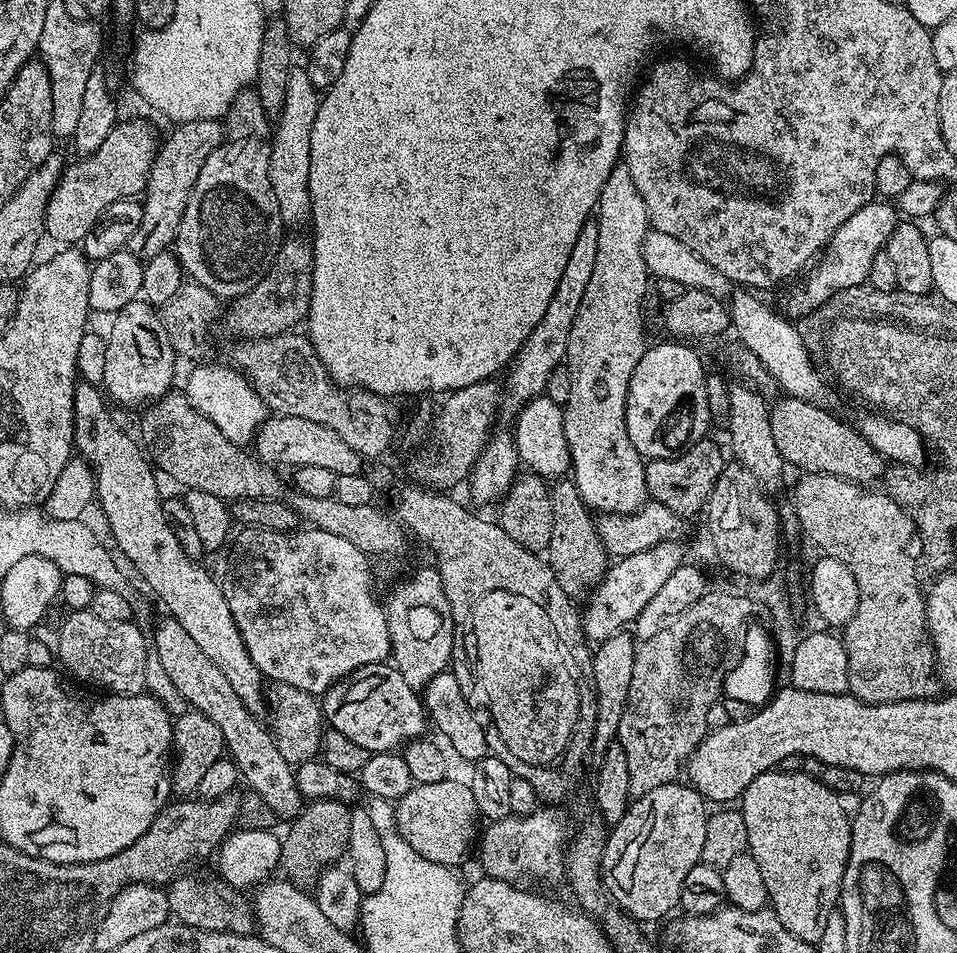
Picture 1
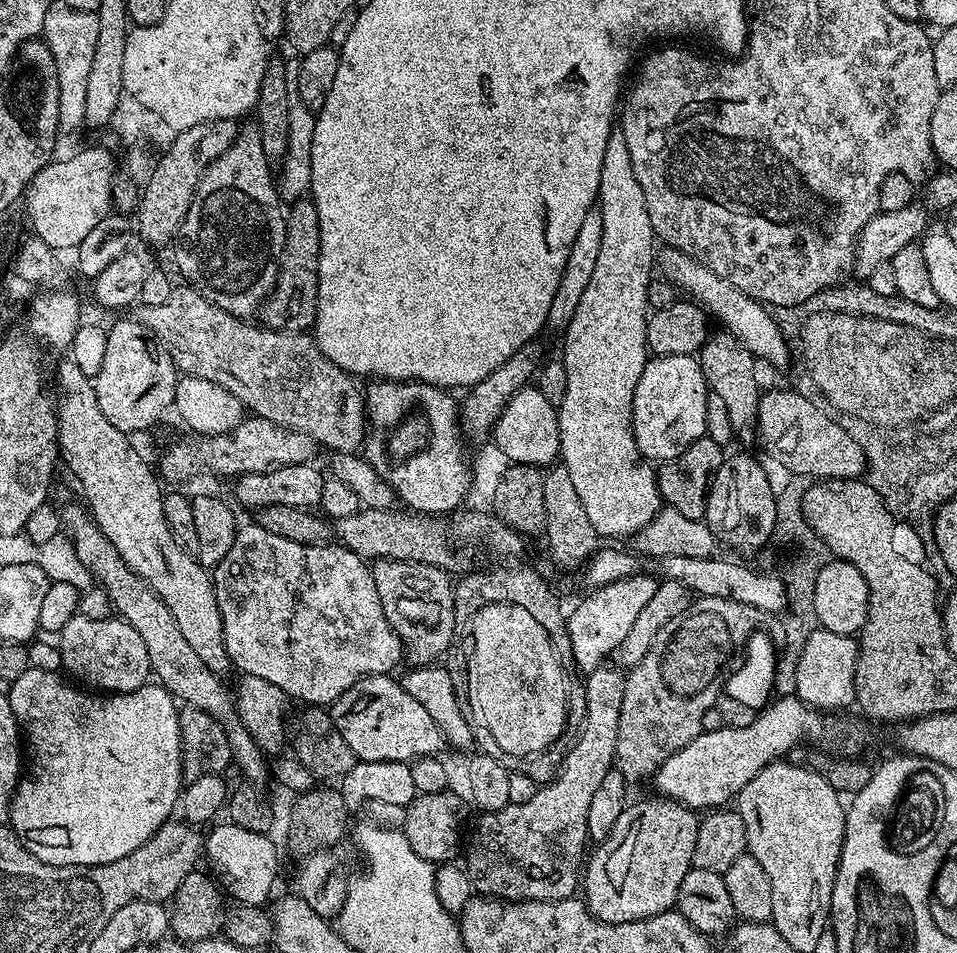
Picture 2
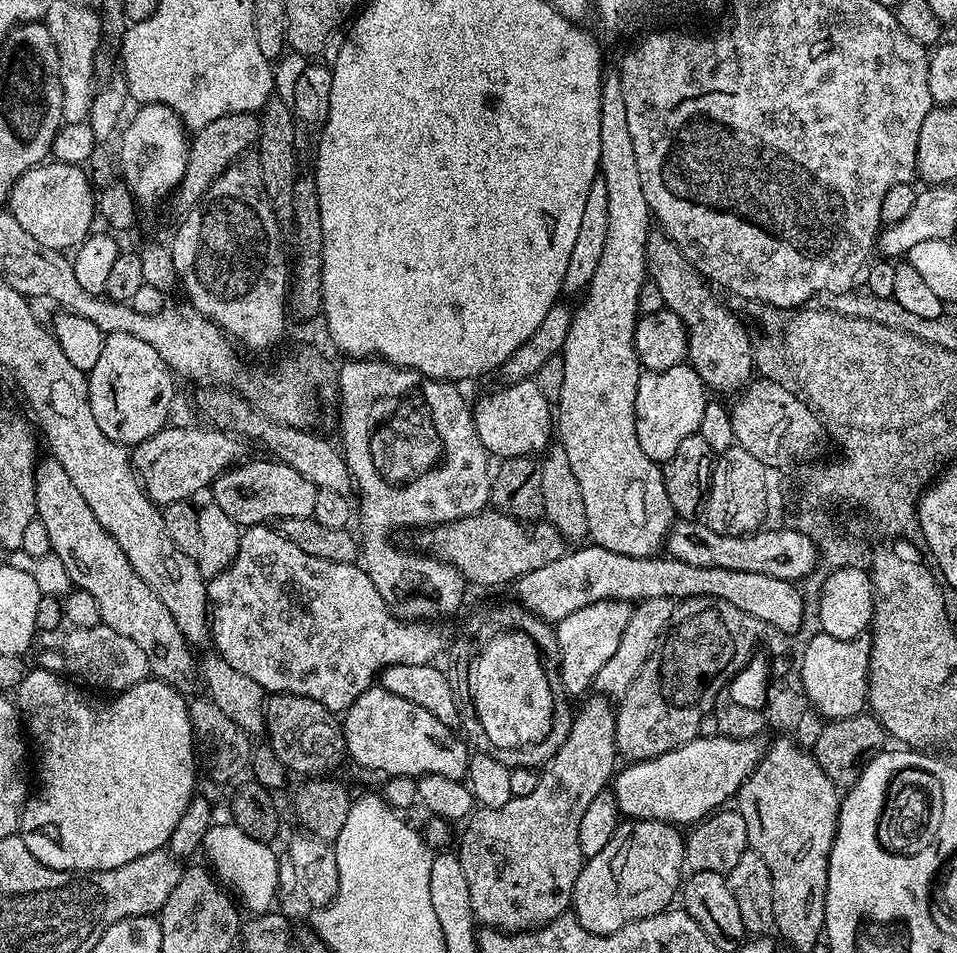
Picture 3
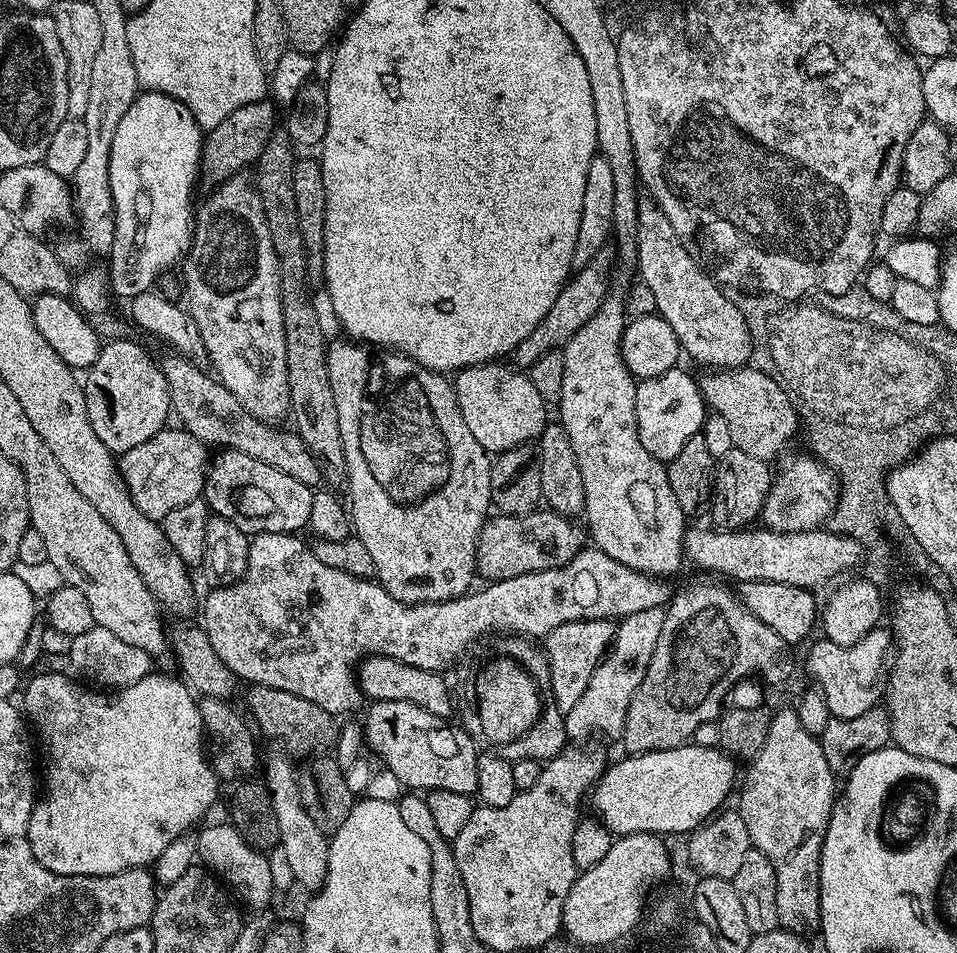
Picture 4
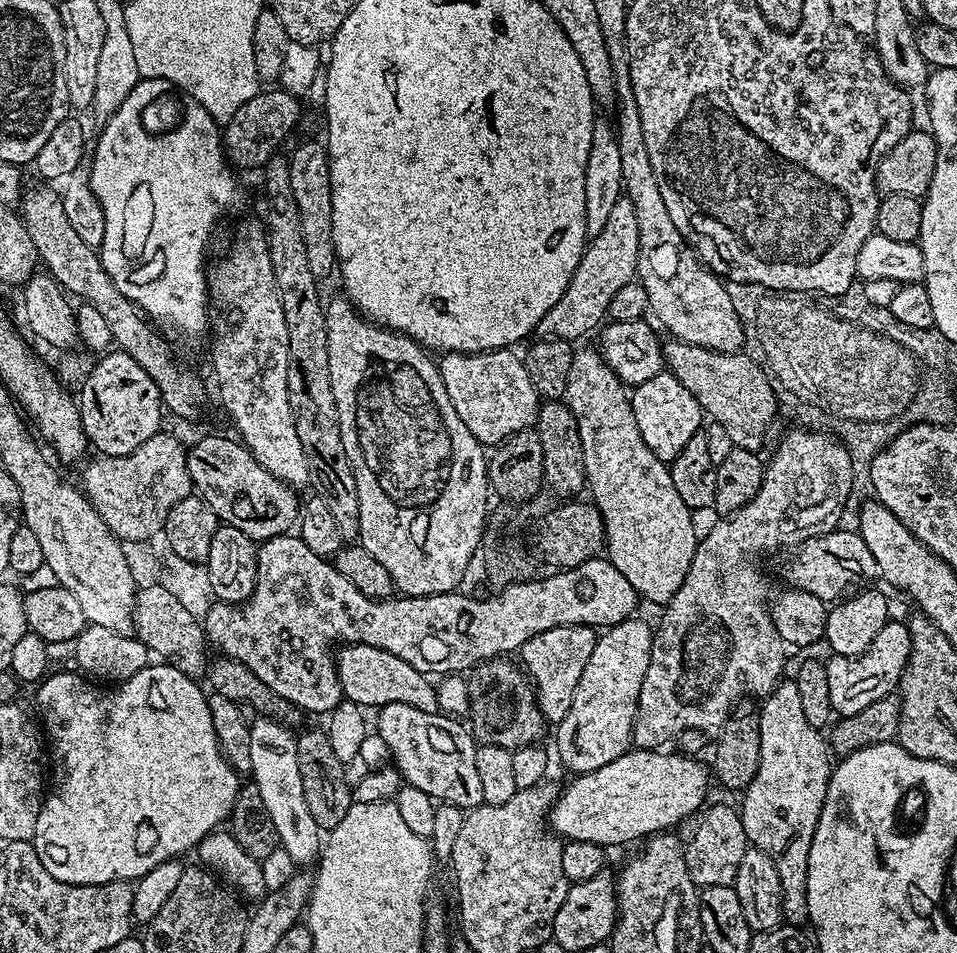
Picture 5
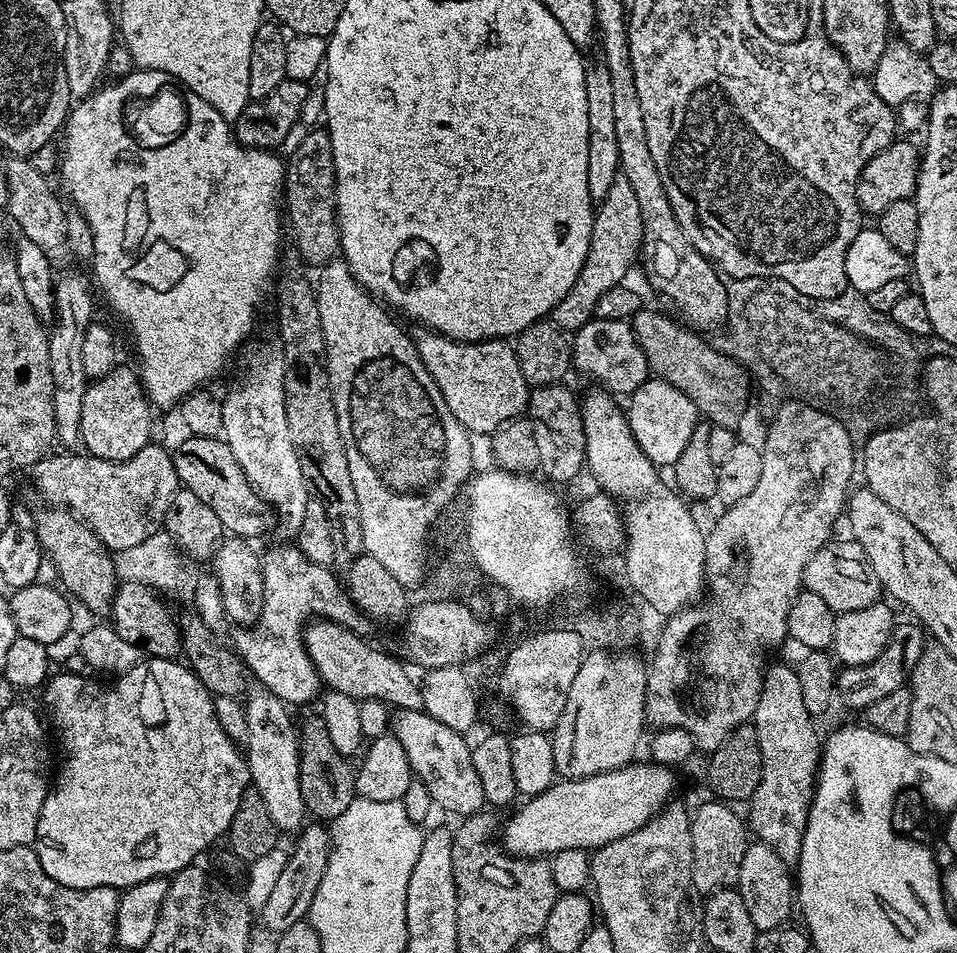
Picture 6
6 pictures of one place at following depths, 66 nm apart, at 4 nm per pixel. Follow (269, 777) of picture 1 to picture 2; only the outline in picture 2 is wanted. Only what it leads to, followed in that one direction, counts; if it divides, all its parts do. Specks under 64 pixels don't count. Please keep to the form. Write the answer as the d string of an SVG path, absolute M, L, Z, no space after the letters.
M76 504L65 506L64 512L62 511L63 527L71 539L78 558L99 581L104 593L110 598L115 615L129 623L134 630L138 630L139 637L146 642L151 675L166 691L173 693L177 701L208 712L223 726L228 733L235 767L238 766L244 771L244 776L248 779L245 781L260 786L264 779L269 779L270 764L266 759L266 753L261 750L258 742L240 721L229 685L227 688L220 681L223 679L217 673L212 672L210 666L206 666L206 662L202 662L202 658L198 658L198 653L187 644L182 630L178 630L178 622L174 622L174 614L170 614L170 610L143 578L128 569L126 562L118 554L118 550L114 550L110 538L106 538L102 534L102 530L96 525L95 520L81 505L80 508Z

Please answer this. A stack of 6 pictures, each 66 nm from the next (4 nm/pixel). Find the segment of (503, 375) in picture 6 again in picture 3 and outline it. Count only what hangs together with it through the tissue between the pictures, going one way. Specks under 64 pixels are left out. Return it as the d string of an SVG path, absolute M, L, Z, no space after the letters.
M535 379L504 384L492 397L484 396L472 408L482 446L493 457L536 456L554 440L554 408L538 390Z

